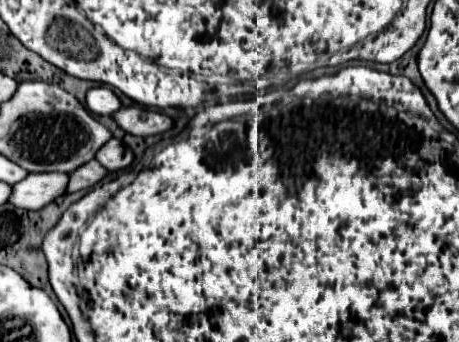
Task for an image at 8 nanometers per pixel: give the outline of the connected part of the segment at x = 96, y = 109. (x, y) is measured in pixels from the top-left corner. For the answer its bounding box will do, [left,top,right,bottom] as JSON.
[87,87,121,115]

